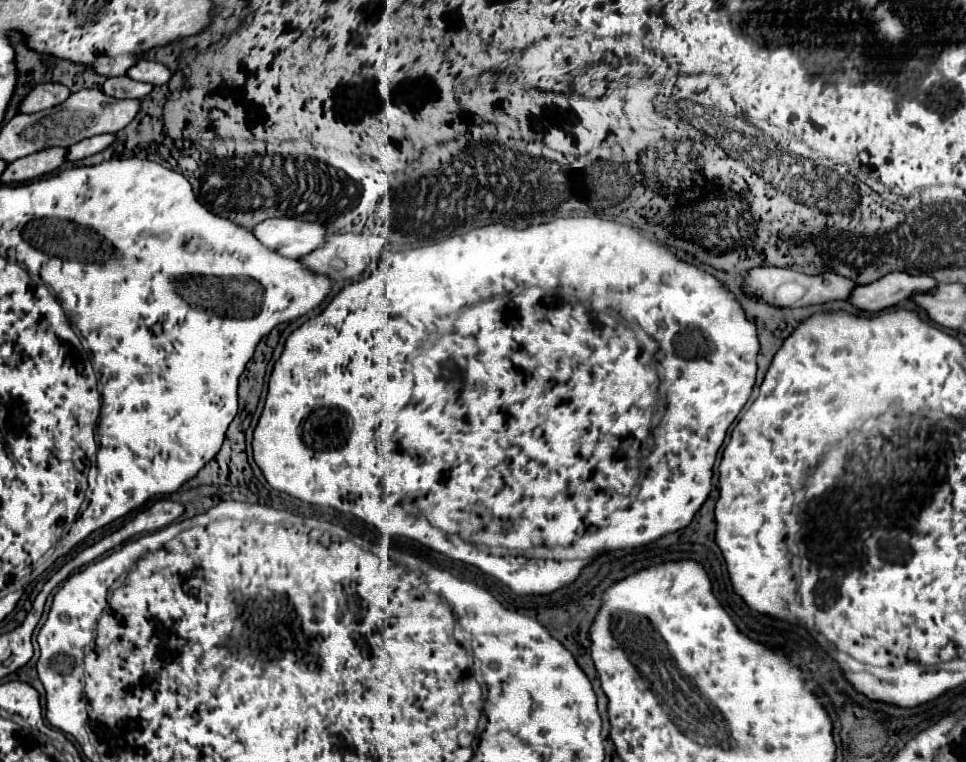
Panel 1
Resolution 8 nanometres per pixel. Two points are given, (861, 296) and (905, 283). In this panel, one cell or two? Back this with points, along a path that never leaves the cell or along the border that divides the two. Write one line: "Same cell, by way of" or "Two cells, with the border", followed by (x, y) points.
Same cell, by way of (883, 289)

